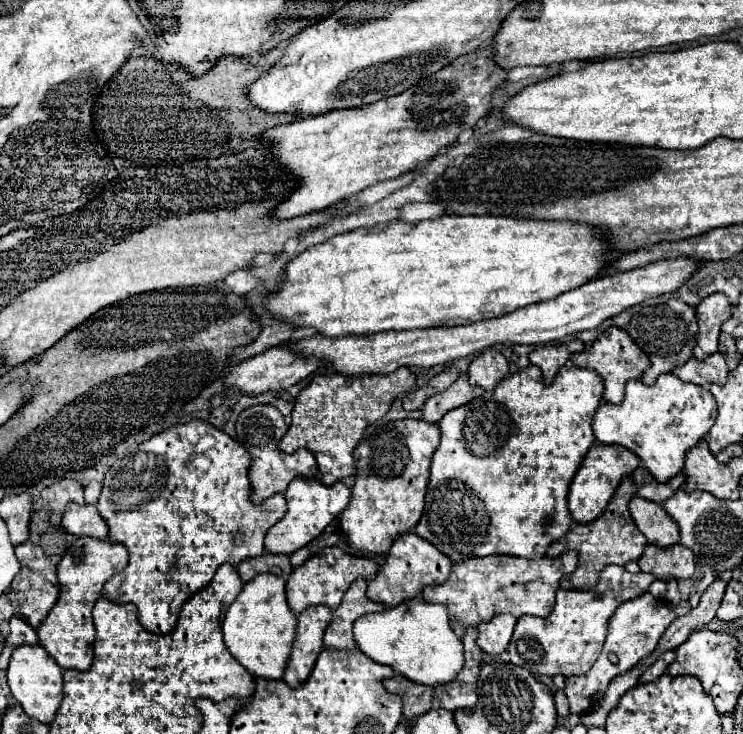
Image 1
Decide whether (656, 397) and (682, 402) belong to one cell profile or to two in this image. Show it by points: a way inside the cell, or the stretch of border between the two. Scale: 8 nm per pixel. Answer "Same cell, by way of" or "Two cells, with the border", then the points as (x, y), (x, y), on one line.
Same cell, by way of (680, 401)

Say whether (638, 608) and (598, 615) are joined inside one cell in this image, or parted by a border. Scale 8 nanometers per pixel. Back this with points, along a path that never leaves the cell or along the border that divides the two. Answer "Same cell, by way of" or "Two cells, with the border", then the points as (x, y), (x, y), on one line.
Two cells, with the border (599, 655), (607, 636), (609, 619), (617, 610), (617, 607), (621, 603), (633, 600), (635, 597), (644, 595), (647, 592)

